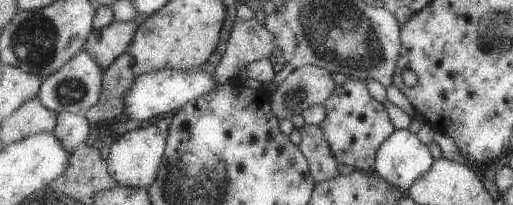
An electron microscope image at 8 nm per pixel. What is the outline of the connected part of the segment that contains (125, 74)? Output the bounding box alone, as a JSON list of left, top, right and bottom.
[84,51,137,125]

